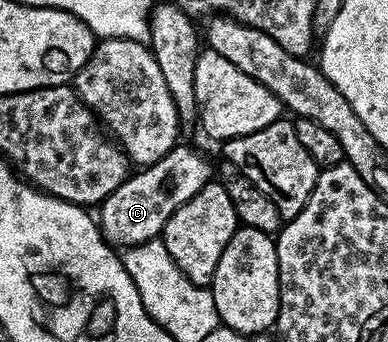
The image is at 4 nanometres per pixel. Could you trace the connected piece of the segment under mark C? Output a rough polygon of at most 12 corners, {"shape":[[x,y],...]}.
{"shape":[[177,145],[98,207],[116,249],[157,238],[214,167]]}

